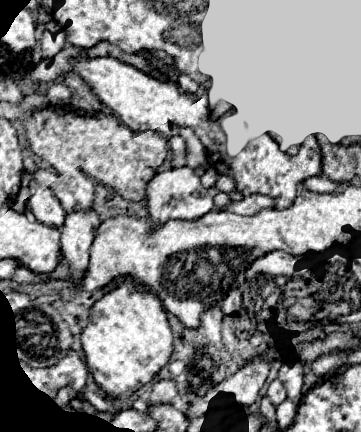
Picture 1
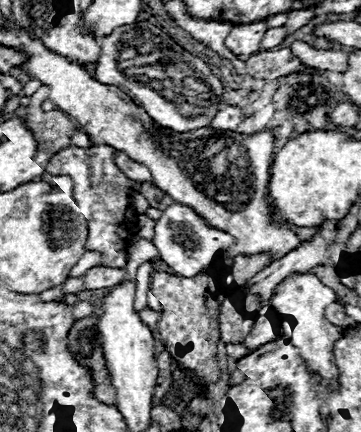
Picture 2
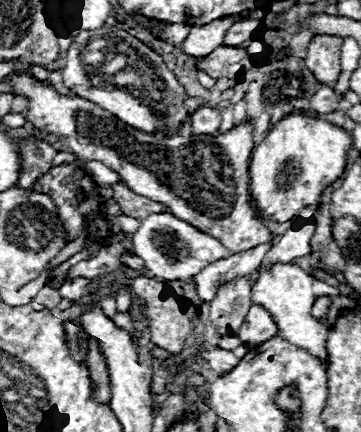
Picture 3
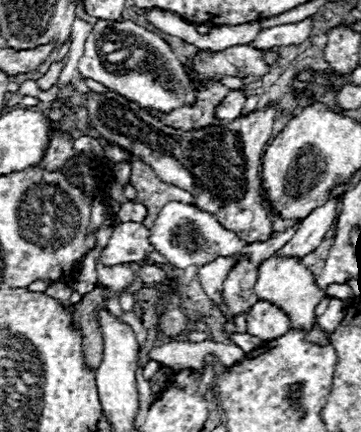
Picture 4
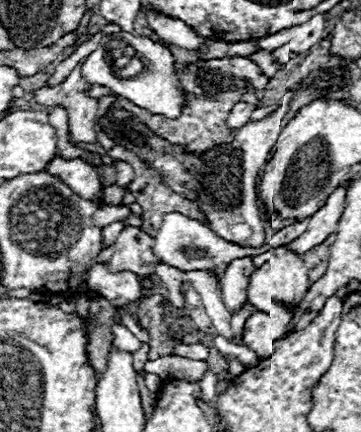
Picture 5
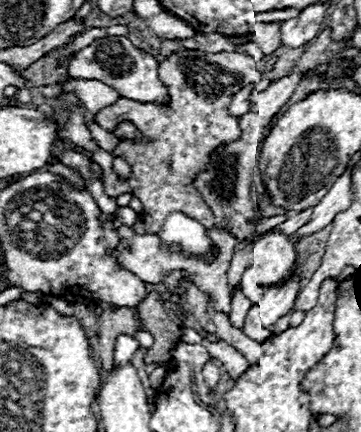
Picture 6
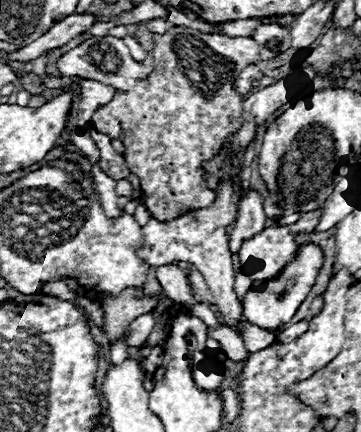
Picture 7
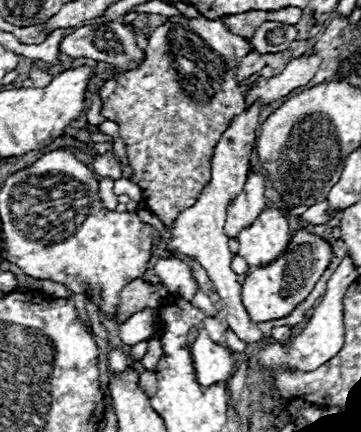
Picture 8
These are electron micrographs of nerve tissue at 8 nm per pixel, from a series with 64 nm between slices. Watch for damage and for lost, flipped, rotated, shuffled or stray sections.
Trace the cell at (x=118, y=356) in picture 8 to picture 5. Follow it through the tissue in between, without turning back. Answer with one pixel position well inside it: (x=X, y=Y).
(x=127, y=342)

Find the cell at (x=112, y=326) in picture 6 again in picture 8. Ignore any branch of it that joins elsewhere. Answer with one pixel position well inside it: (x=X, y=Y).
(x=138, y=296)

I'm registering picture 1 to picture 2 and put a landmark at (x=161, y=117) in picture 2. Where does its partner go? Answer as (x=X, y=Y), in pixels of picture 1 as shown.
(x=280, y=263)

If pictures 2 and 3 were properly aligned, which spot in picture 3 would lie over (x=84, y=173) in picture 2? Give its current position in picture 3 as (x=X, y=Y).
(x=64, y=190)

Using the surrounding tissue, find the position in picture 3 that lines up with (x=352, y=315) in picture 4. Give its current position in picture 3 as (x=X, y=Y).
(x=342, y=314)

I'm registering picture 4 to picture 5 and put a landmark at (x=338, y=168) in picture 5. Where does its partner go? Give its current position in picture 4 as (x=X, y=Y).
(x=333, y=169)

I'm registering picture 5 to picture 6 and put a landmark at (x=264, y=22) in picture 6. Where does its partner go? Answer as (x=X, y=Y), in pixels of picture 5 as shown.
(x=265, y=46)

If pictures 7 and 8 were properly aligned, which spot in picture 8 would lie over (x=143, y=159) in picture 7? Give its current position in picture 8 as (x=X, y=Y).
(x=144, y=156)

